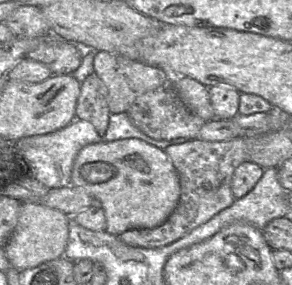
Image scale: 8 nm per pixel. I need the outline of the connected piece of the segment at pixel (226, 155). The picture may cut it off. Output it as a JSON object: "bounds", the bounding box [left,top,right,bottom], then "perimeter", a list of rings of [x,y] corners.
{"bounds":[119,136,248,249],"perimeter":[[[238,136],[215,142],[195,138],[168,146],[164,151],[176,169],[180,181],[180,198],[176,208],[160,226],[130,229],[119,234],[119,239],[133,247],[147,249],[164,247],[184,237],[232,205],[235,201],[231,190],[234,171],[240,164],[248,161],[245,138]]]}

